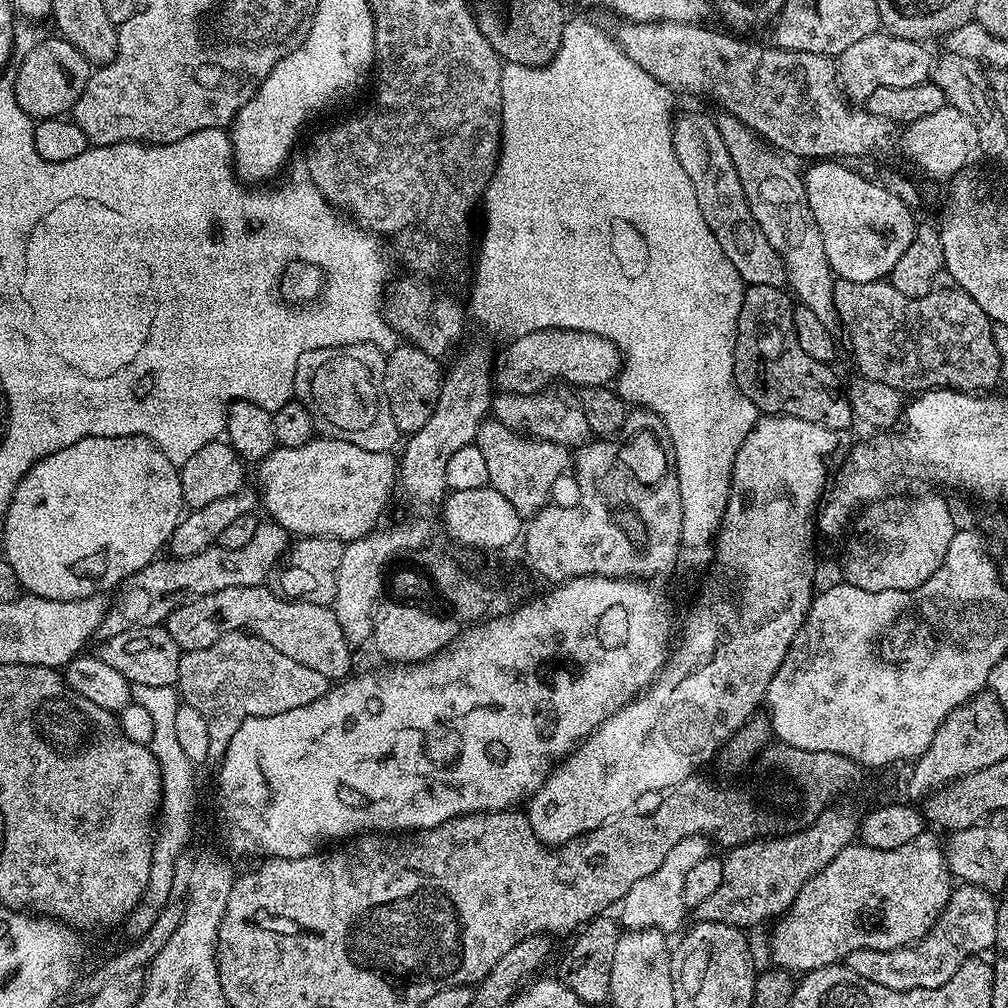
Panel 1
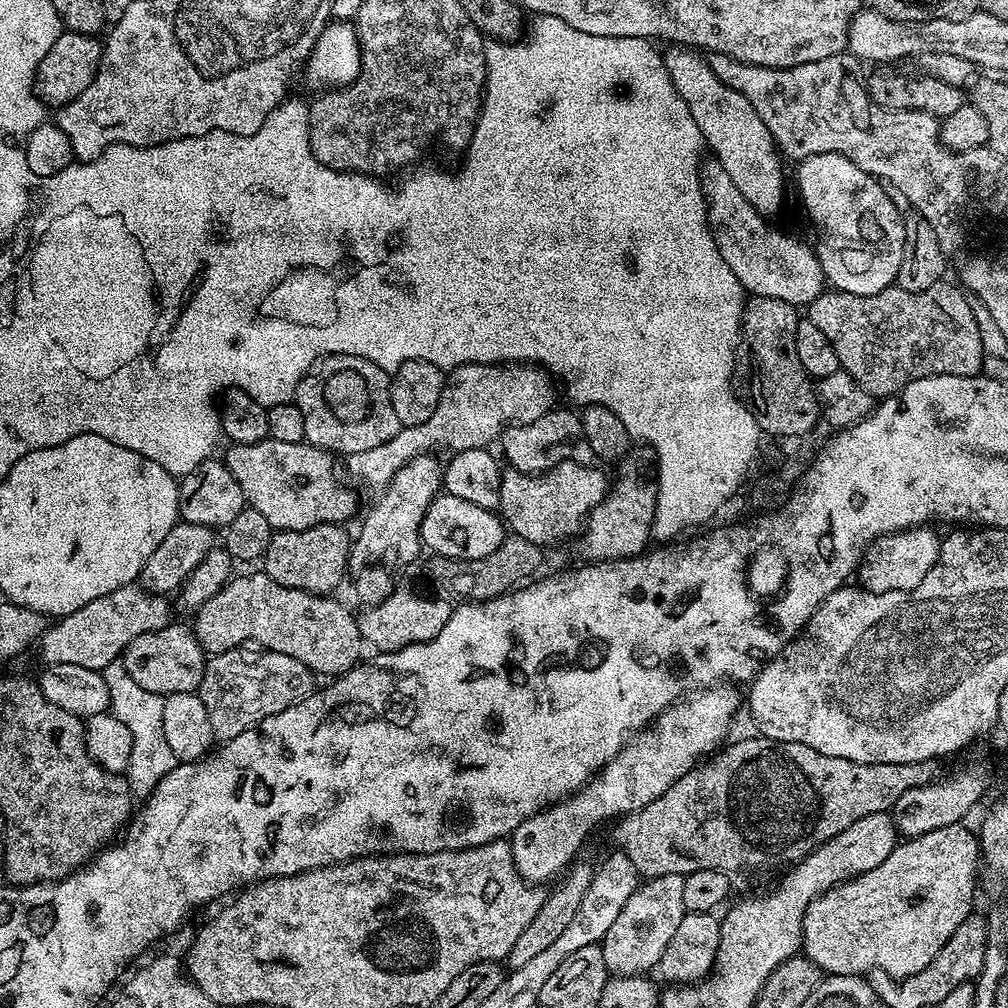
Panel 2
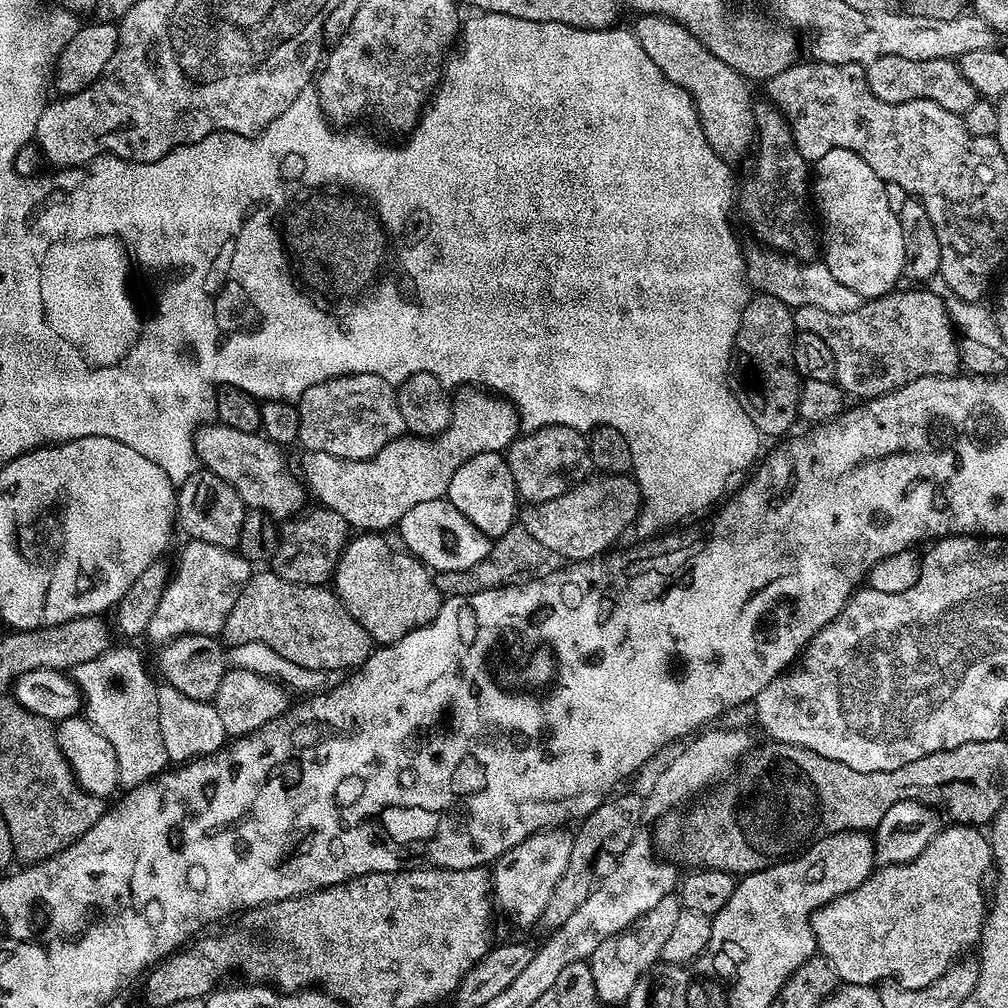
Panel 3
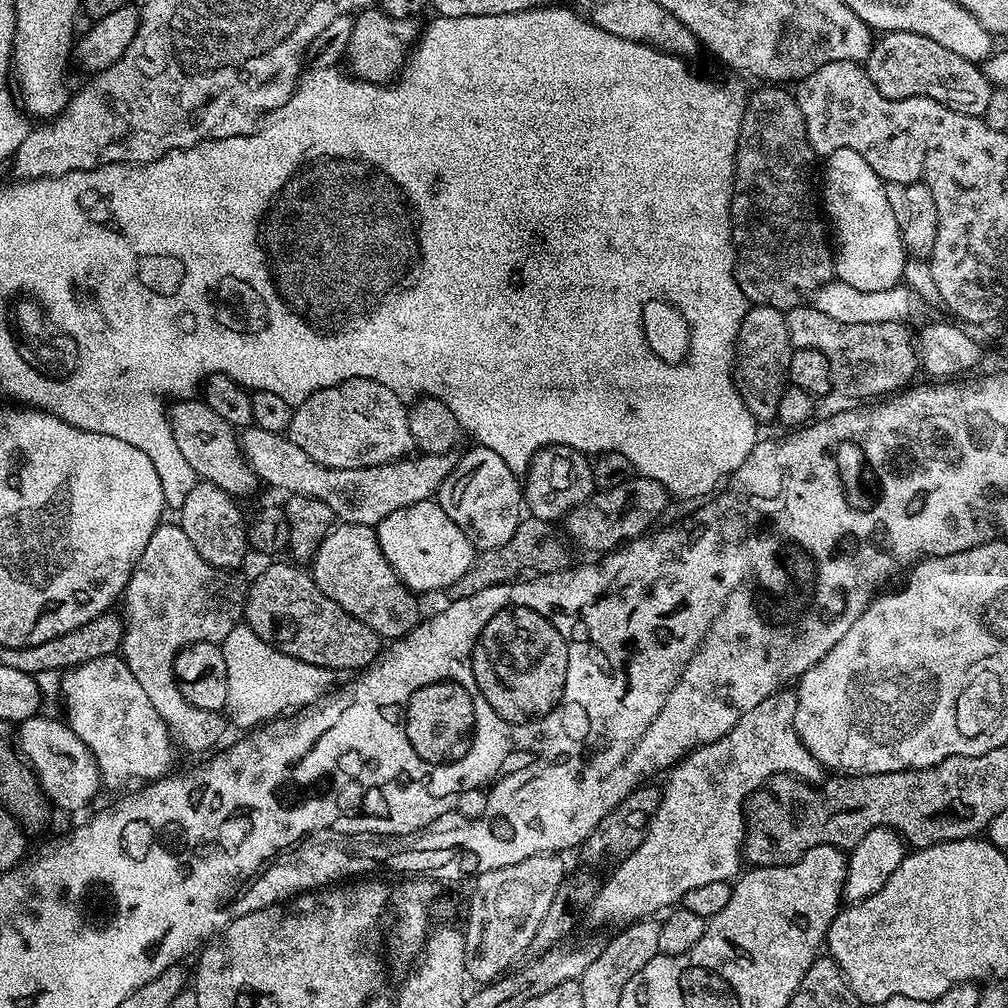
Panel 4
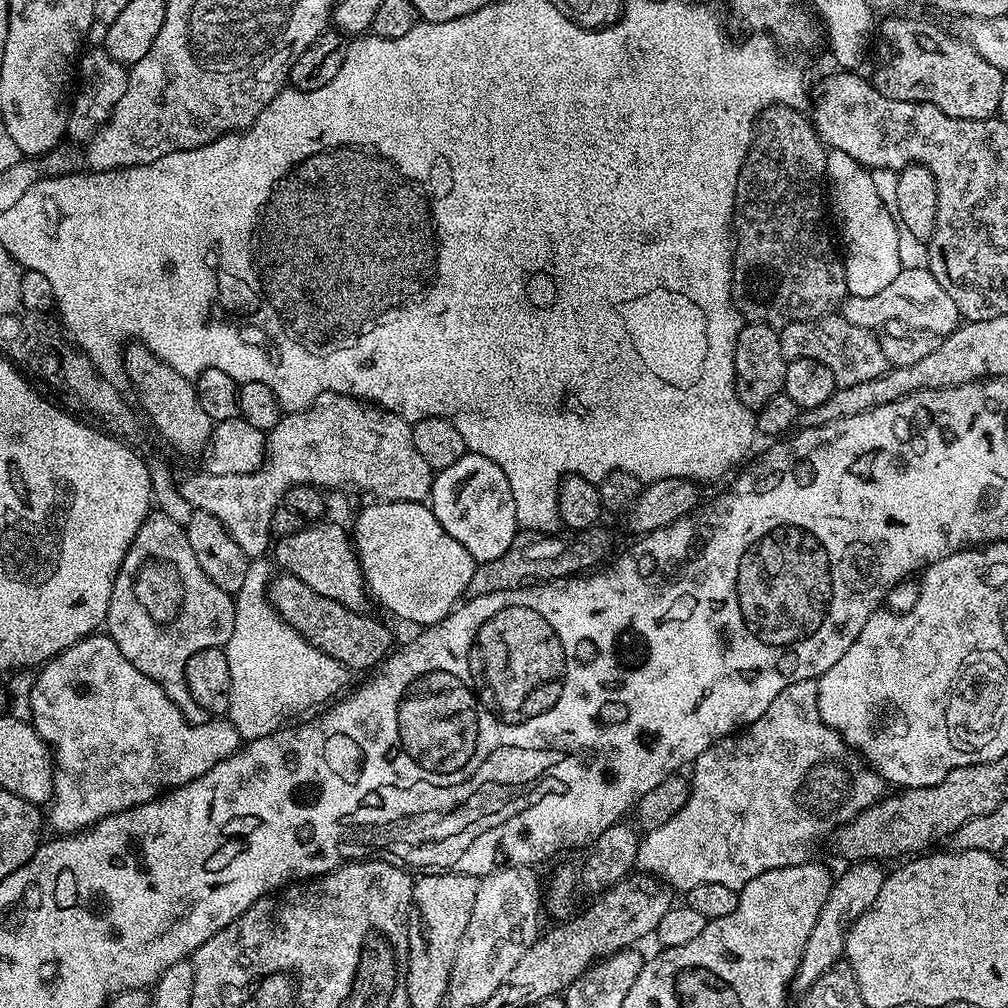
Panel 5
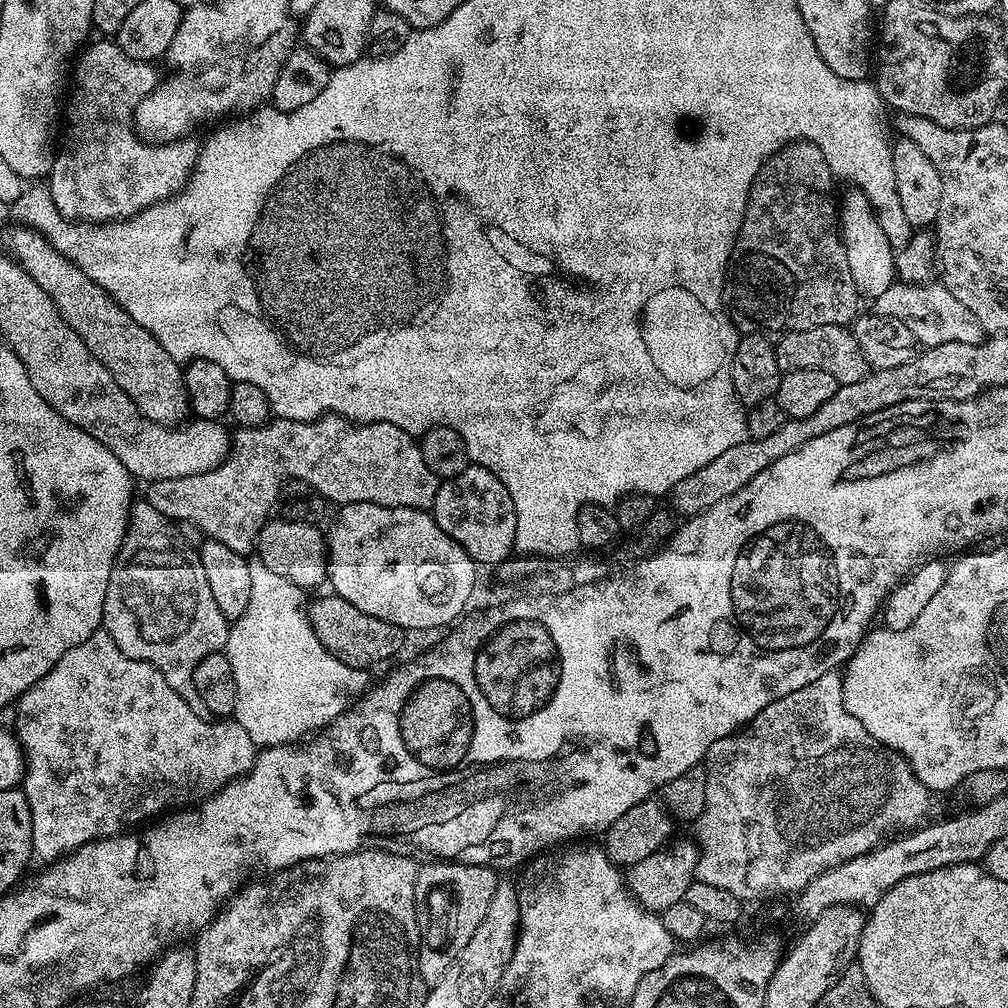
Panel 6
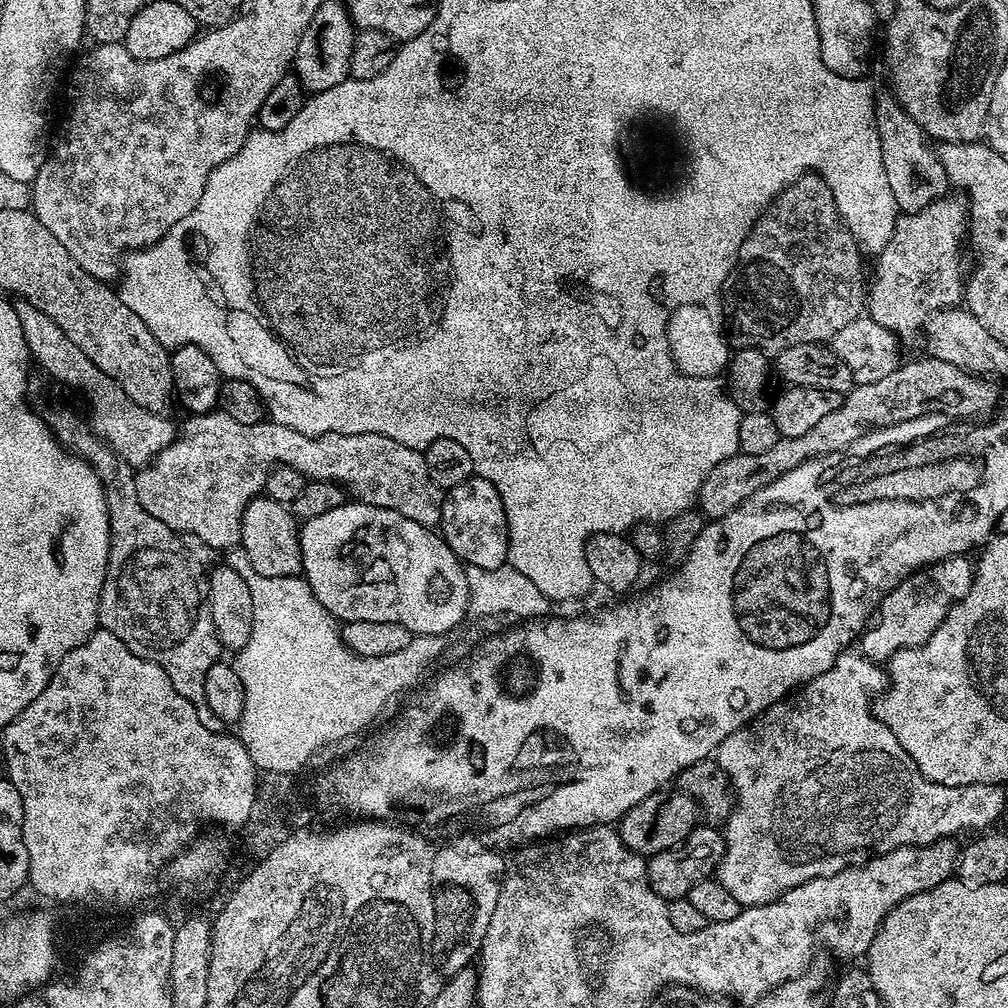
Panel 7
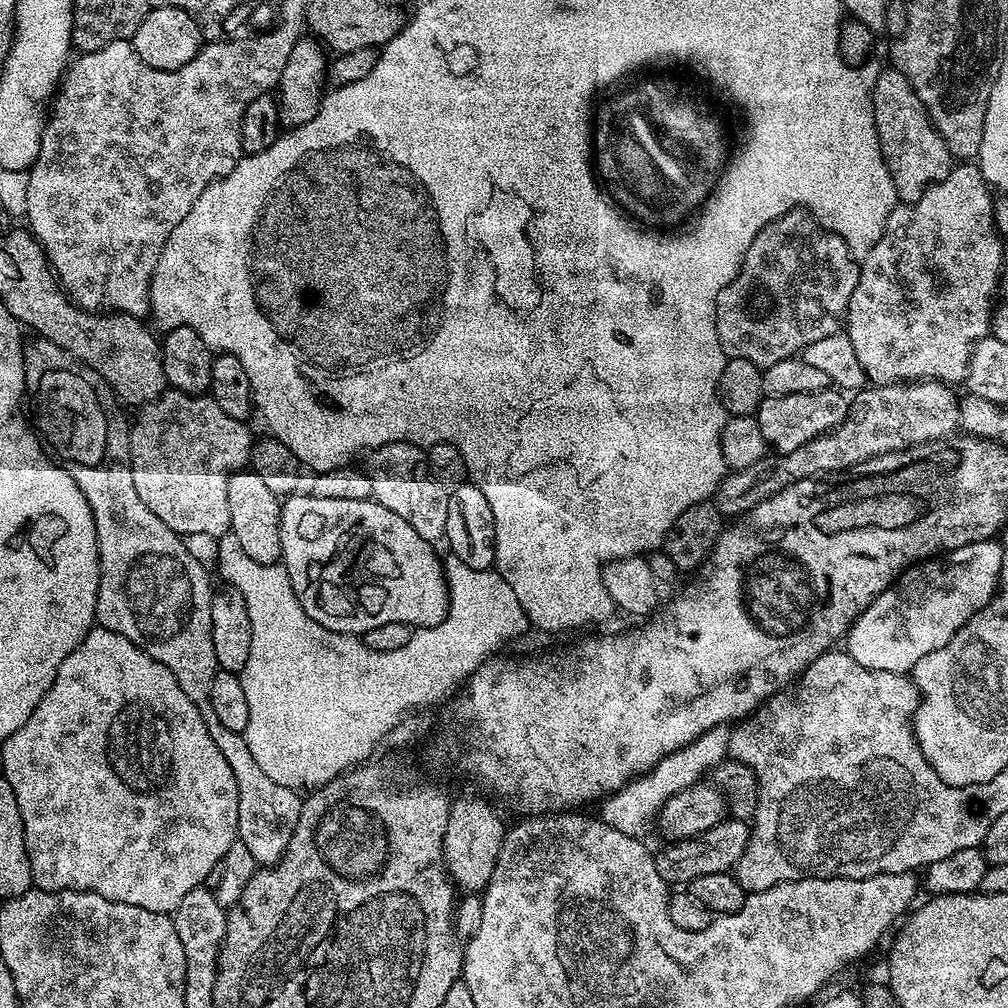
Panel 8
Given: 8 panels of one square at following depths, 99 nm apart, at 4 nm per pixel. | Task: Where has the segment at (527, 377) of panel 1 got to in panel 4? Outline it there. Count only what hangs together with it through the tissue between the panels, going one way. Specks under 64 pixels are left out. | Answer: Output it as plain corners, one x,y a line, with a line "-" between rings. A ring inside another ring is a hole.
255,426
243,429
239,433
238,443
244,459
259,481
264,483
265,480
270,487
277,488
288,496
318,498
318,502
326,502
326,506
330,506
337,521
346,524
375,526
394,510
414,506
414,502
433,499
457,462
457,457
452,454
416,454
411,458
401,458
390,464
370,468
331,468
314,462
314,458
310,458
287,435
270,434
270,430

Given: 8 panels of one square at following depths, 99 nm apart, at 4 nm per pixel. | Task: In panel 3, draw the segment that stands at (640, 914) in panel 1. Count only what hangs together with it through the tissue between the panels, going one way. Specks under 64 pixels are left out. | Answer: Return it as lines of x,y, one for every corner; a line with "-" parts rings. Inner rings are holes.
675,895
664,896
662,902
654,906
654,910
646,910
646,914
638,917
629,928
606,938
602,946
594,950
590,963
594,974
596,998
601,1005
623,1005
641,976
656,967
662,954
662,946
666,946
666,938
671,933
681,910
680,901

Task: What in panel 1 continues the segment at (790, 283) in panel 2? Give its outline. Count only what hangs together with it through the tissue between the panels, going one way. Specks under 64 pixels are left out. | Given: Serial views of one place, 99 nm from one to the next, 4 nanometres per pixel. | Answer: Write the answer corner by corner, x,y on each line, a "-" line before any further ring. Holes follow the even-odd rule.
700,112
677,115
672,125
672,145
674,154
678,154
678,162
682,162
682,170
686,170
686,178
690,178
694,186
698,210
702,210
706,226
710,226
718,246
722,246
722,254
730,258
730,266
738,270
745,285
781,287
786,280
784,259
776,253
774,246
770,246
754,214
750,214
742,182
738,182
734,162
730,162
730,150
726,150
726,142
722,142
722,134
718,134
715,119

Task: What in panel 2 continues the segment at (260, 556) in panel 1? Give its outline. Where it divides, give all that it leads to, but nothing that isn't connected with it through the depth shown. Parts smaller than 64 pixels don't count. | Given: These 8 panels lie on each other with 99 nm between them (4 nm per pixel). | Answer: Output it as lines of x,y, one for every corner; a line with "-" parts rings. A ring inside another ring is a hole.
133,582
110,594
102,594
102,598
94,598
94,602
86,602
82,610
74,610
74,614
61,616
45,627
38,641
43,663
86,666
86,670
100,672
119,661
124,655
126,646
130,646
134,638
168,627
170,617
168,604
164,600
167,599

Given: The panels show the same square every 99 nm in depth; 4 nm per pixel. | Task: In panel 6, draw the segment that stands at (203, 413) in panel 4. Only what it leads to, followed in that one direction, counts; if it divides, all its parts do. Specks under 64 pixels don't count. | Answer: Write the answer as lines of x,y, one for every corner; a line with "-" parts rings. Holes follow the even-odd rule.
27,226
8,228
4,232
3,251
20,264
34,282
58,306
62,318
80,335
82,342
114,376
114,381
133,400
138,410
159,424
179,425
190,416
188,395
181,365
102,286
98,286
77,264
57,250
43,232

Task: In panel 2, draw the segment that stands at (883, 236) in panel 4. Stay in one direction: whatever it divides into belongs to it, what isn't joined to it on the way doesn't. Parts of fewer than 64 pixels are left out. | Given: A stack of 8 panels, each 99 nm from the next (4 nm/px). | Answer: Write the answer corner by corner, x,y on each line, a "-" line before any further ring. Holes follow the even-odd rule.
814,154
810,158
799,161
795,165
796,168
796,188
800,191
800,200
804,203
804,208
808,211
810,219
816,223
816,228
820,231
820,245
815,245
814,251
820,265
824,271
824,279
837,292
849,292
850,294
878,294
882,290
893,287
898,274
898,266
902,266
902,250
904,249
904,216
902,212
896,209
894,201
888,197
889,189
885,187
876,177
866,174
858,166
854,166
850,162
850,158
846,158
842,154

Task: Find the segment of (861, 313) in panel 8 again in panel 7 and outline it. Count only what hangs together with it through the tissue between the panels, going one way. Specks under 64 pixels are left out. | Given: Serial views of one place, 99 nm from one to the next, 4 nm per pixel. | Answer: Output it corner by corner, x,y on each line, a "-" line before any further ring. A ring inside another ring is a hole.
941,198
926,210
903,213
894,226
894,234
890,234
890,242
875,257
876,269
872,272
872,284
866,288
866,312
874,322
894,332
896,336
905,338
916,327
925,323
926,317
933,310
951,308
961,303
966,283
965,273
960,273
960,243
966,240
968,213
965,205
956,200

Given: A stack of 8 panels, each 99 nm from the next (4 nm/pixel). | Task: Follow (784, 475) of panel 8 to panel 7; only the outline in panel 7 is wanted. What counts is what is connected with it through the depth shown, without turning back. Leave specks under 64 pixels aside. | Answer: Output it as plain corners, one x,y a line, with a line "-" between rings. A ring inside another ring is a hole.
927,354
921,360
912,360
909,364
901,363
892,373
869,384
856,384
852,391
841,399
838,410
826,414
826,418
816,423
806,434
785,436
770,450
762,454
746,454
739,451
736,455
718,462
714,470
702,482
698,497
698,508
708,520
717,520
730,510
734,510
746,498
750,498
762,486
774,482
782,474
786,474
815,456
827,456
830,452
838,452
849,448
853,442
865,432
891,424
898,420
909,420
922,416
925,412
943,412
955,414
960,418
976,418
979,412
988,412
1000,400
1000,388
991,384
991,379
967,372
965,368
941,360
935,354

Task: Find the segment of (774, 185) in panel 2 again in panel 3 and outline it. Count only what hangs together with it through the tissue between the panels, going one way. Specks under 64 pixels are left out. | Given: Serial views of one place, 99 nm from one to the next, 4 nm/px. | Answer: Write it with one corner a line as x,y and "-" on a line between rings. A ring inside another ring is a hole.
640,14
635,17
636,28
634,35
636,41
646,50
650,62
658,66
670,82
682,86
690,94
694,106
698,110
698,118
702,122
702,130
706,142
717,152
722,159
729,162
737,162
753,151
756,138
756,123
754,122
754,110
752,105
754,97
750,89
749,81
738,75
722,58
714,58
686,26
682,26
676,20
665,16
650,16

